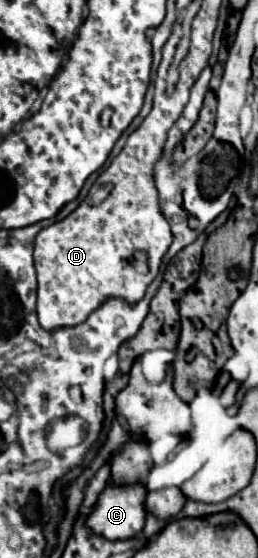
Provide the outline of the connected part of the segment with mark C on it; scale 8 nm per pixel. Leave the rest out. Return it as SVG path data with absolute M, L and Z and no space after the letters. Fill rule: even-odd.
M108 481L106 489L98 495L98 501L96 501L92 513L86 517L86 527L90 527L90 531L94 531L94 535L102 535L110 541L134 537L144 527L146 495L148 495L148 491L142 483L116 485L114 481Z

